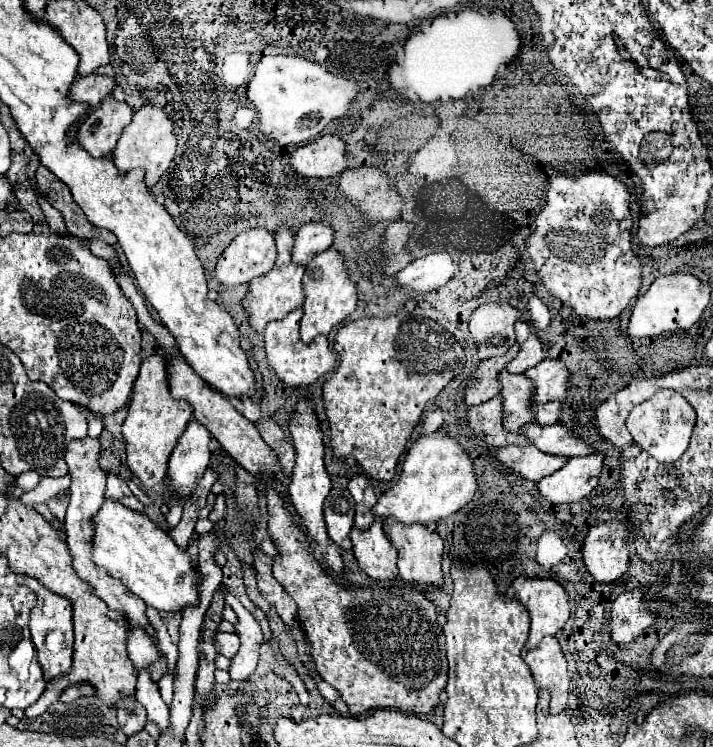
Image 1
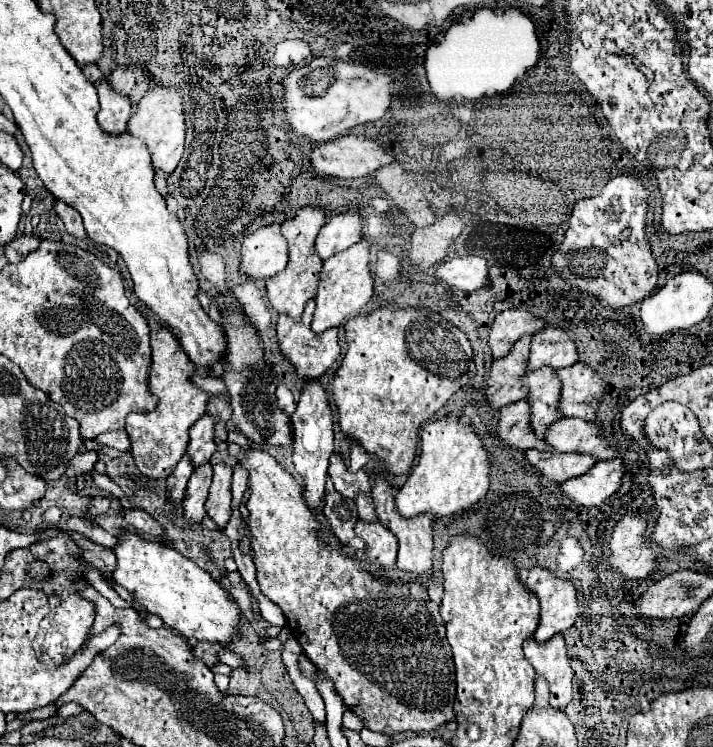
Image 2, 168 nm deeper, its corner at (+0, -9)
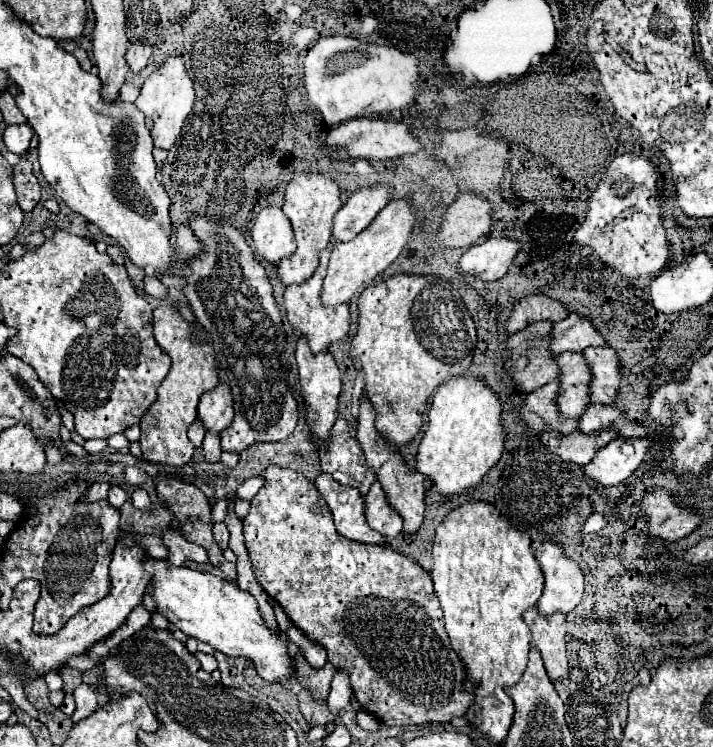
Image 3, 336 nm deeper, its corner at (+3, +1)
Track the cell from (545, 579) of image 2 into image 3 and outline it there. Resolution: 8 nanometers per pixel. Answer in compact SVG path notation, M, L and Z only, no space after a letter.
M544 542L536 552L536 560L544 572L544 592L538 600L538 612L550 616L554 612L568 614L576 608L584 592L584 576L580 566L566 558L554 542Z

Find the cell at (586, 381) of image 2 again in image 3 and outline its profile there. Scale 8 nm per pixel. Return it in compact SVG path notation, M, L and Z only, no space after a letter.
M600 346L582 350L582 356L592 372L588 388L590 404L612 404L620 386L616 352L610 346Z

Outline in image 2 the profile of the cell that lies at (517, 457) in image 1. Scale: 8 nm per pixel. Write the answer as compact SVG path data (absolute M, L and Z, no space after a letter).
M527 450L529 462L541 470L543 476L547 476L553 482L565 482L569 478L581 476L587 470L593 468L597 462L595 456L591 454L559 454L559 452L539 452L539 450Z

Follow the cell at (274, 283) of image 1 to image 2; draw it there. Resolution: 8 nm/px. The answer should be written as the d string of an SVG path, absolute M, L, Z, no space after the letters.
M303 206L297 210L293 220L281 224L283 236L289 242L289 264L283 272L267 280L267 298L279 314L289 314L291 318L299 318L299 314L305 308L305 302L315 298L317 294L317 282L319 282L319 272L323 268L323 260L315 252L315 238L323 228L323 224L325 224L325 210L319 206Z

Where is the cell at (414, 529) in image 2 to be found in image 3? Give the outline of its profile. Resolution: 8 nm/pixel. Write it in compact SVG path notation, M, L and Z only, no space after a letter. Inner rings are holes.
M372 406L368 408L360 408L360 410L366 410L364 416L360 416L358 420L358 442L366 454L366 462L368 462L368 468L372 468L372 472L378 476L378 482L382 484L382 490L386 494L386 500L388 504L392 506L392 510L396 510L402 520L404 520L404 536L414 536L422 522L424 522L424 508L426 508L426 502L424 502L424 492L426 492L426 478L414 470L410 470L406 466L406 462L394 454L394 450L386 444L386 440L376 432L374 428L374 410ZM370 414L370 416L366 416Z

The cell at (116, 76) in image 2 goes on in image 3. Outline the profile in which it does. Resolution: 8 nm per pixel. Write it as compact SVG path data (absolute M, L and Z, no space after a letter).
M132 44L126 52L126 60L128 60L128 66L130 66L130 72L138 74L150 60L152 56L152 48L148 44Z

